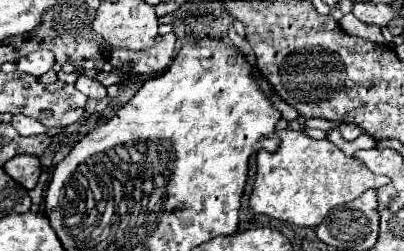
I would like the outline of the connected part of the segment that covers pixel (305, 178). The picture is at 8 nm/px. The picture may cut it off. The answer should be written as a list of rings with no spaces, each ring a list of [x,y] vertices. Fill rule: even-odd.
[[[280,129],[280,145],[274,153],[260,151],[256,157],[256,181],[250,195],[254,213],[288,221],[298,227],[318,227],[330,207],[358,199],[368,189],[388,185],[386,175],[374,175],[362,161],[346,155],[328,139],[312,139],[302,131]]]

